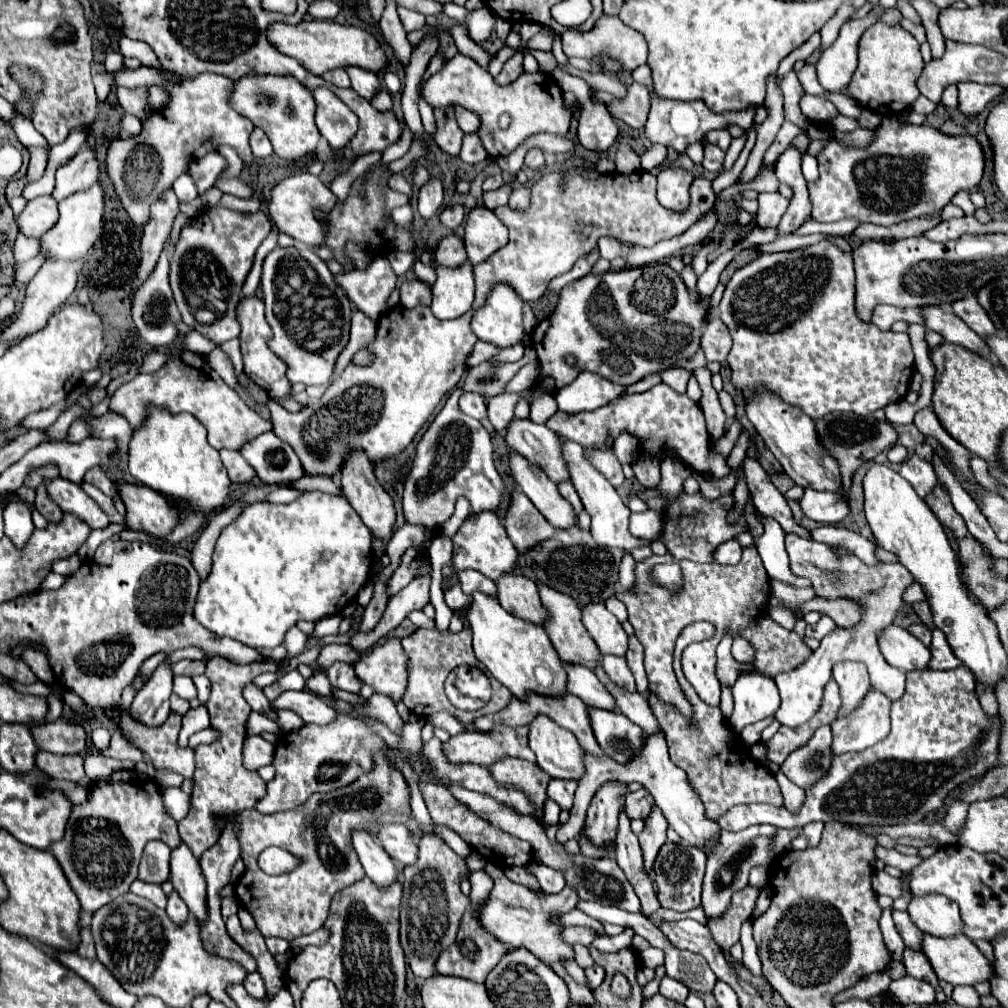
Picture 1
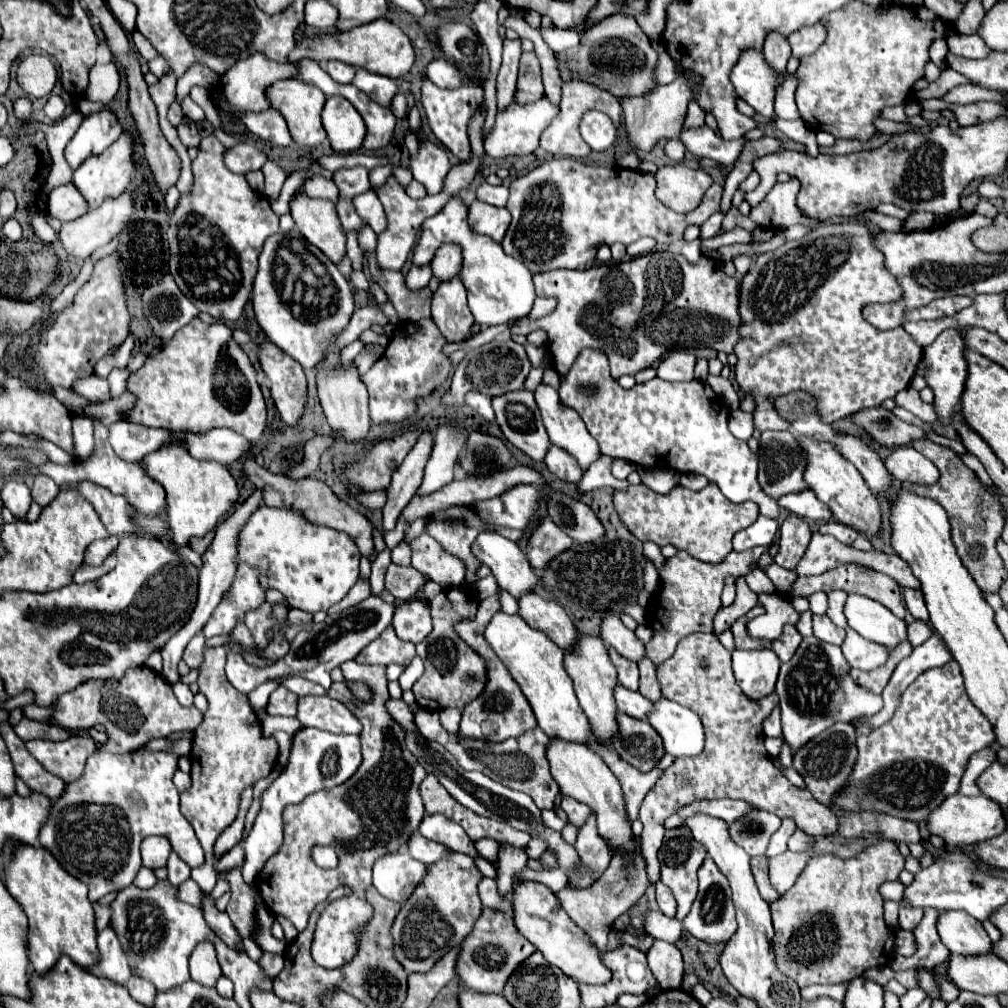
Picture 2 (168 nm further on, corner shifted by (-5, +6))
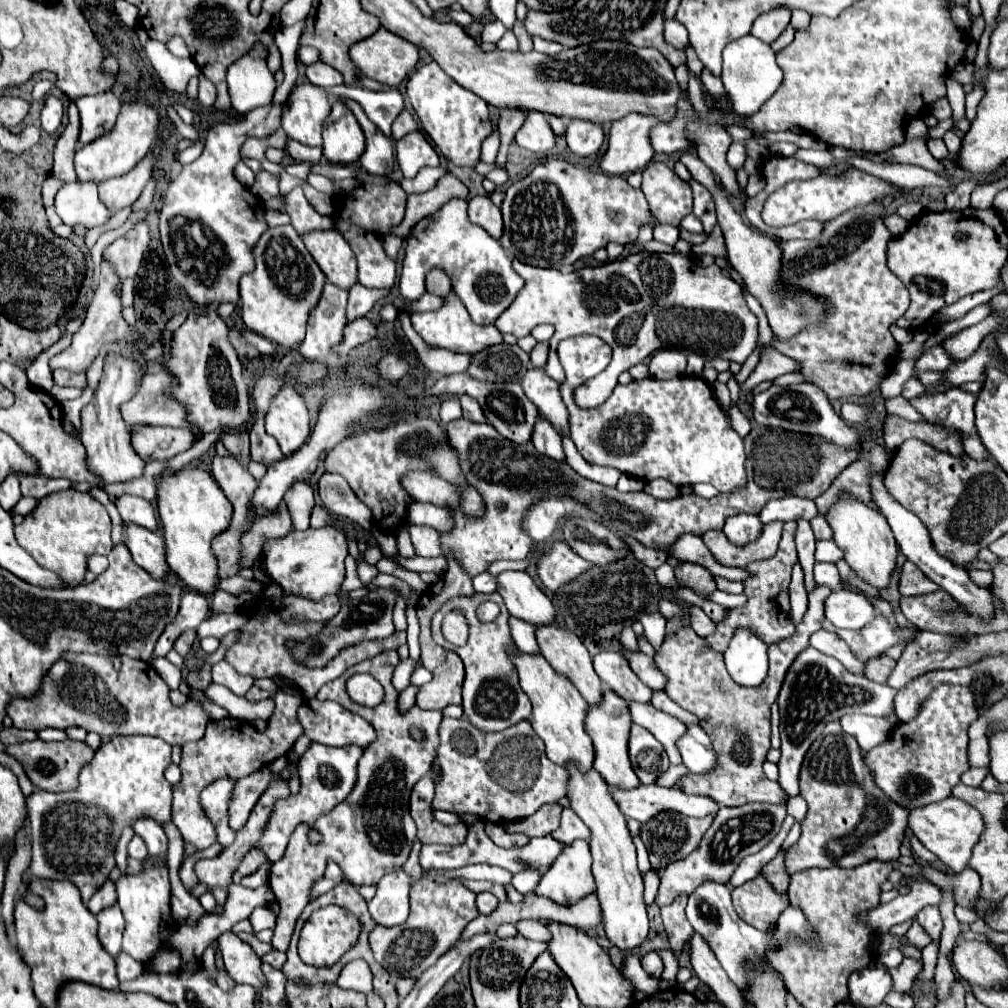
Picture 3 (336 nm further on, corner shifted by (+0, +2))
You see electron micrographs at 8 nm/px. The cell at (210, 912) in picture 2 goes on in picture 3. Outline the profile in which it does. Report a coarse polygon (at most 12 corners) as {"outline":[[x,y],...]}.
{"outline":[[234,932],[218,938],[224,968],[236,984],[266,986],[262,960]]}

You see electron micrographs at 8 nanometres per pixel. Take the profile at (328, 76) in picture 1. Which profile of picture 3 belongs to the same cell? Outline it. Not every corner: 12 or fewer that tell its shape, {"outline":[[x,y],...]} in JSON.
{"outline":[[324,62],[310,64],[306,78],[314,86],[332,88],[344,80]]}

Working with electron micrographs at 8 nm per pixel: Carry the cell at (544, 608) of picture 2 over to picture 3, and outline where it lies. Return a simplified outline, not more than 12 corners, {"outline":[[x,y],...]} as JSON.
{"outline":[[536,630],[542,656],[590,706],[602,702],[602,680],[576,634]]}

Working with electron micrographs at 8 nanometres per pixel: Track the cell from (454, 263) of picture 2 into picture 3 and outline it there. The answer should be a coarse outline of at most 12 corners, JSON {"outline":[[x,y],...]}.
{"outline":[[442,270],[426,276],[426,292],[446,296],[452,290],[450,278]]}

